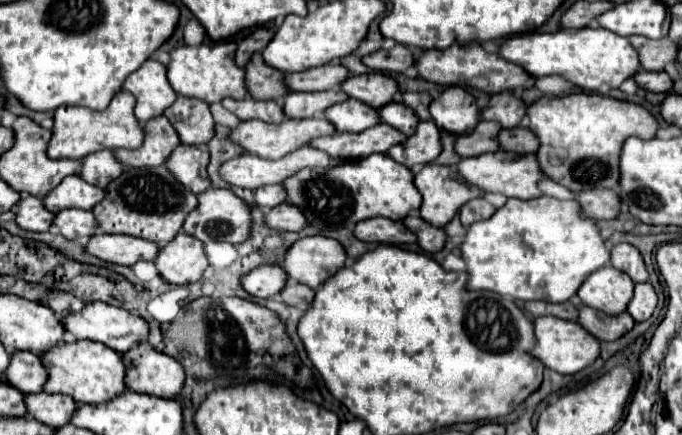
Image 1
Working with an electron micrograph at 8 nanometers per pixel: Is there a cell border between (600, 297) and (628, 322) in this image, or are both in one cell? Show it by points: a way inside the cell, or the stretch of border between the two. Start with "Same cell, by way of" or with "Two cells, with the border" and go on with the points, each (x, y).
Two cells, with the border (580, 303), (611, 315), (627, 311)

